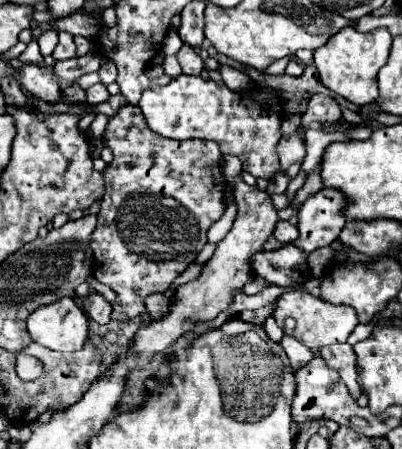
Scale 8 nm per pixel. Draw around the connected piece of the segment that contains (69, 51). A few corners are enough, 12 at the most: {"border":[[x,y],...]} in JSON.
{"border":[[59,33],[53,59],[77,59],[71,33]]}

